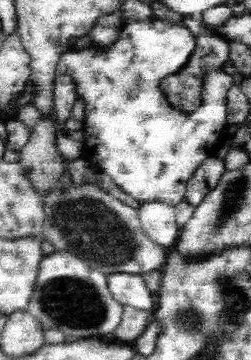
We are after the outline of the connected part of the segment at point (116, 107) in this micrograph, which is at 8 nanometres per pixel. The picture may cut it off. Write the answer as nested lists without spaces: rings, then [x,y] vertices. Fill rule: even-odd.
[[[158,18],[151,21],[130,20],[106,54],[94,56],[86,50],[67,50],[56,67],[55,74],[70,77],[76,99],[84,102],[83,156],[97,170],[109,174],[114,184],[141,204],[166,203],[174,207],[184,201],[184,182],[226,137],[229,126],[226,94],[234,79],[223,68],[204,70],[200,84],[200,104],[190,112],[173,109],[157,88],[167,76],[178,74],[188,67],[194,58],[196,45],[197,37],[183,24],[170,24]]]

